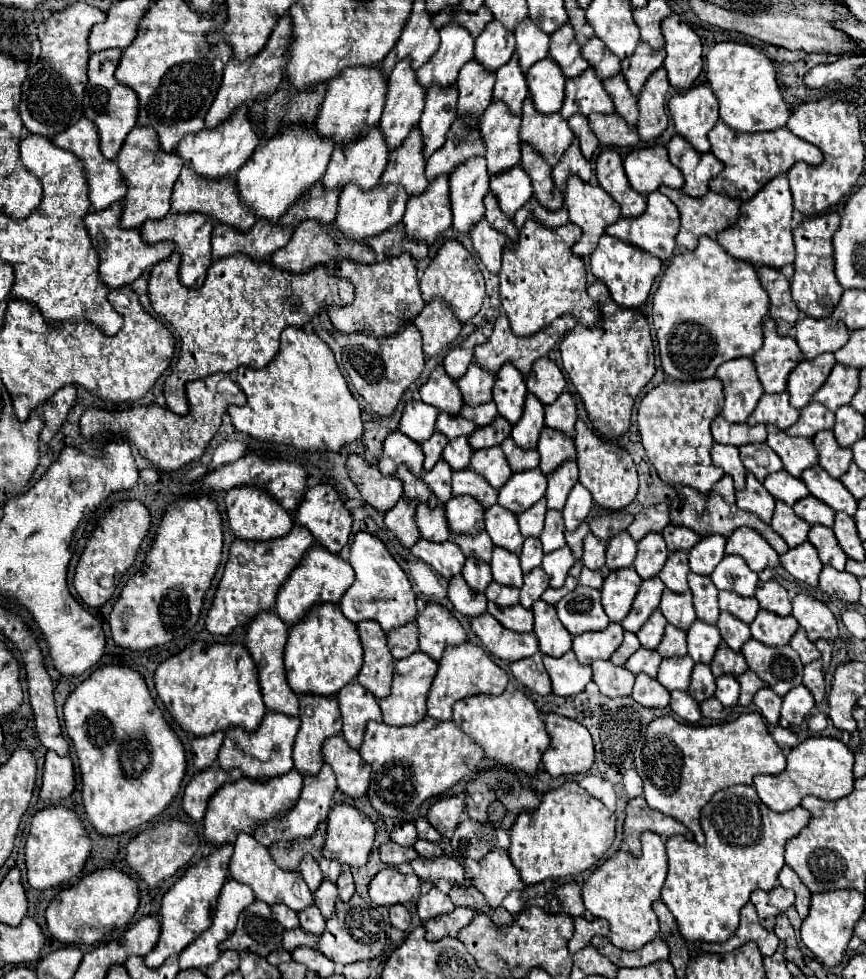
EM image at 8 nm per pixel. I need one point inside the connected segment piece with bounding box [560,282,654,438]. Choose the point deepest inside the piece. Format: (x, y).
(609, 364)

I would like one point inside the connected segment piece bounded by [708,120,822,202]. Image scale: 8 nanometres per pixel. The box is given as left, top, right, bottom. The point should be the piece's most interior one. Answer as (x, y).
(750, 161)

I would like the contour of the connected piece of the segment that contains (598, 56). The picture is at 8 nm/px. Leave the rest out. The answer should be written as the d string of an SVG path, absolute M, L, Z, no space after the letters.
M596 36L590 40L590 44L586 44L586 48L582 48L582 58L588 60L600 80L620 74L620 60Z

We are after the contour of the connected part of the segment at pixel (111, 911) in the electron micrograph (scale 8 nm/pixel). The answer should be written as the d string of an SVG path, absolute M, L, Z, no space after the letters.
M96 870L84 876L78 884L64 888L46 908L46 922L50 934L74 946L88 946L102 940L110 930L124 928L138 908L138 886L120 870Z

